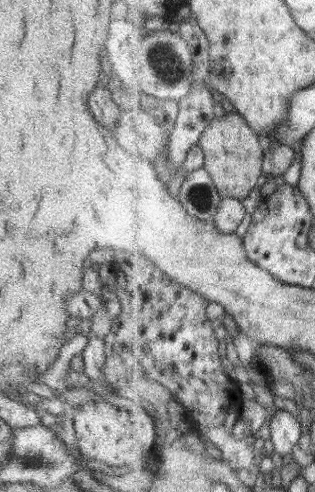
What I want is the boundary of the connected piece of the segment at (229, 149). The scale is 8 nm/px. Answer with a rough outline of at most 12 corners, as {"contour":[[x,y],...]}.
{"contour":[[228,110],[200,144],[224,198],[259,187],[266,145]]}

